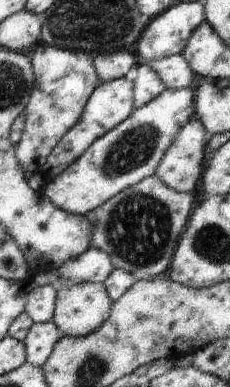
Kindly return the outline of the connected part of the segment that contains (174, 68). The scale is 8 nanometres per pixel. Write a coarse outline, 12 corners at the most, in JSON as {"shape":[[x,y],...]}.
{"shape":[[182,53],[143,62],[166,89],[190,87],[195,73]]}

